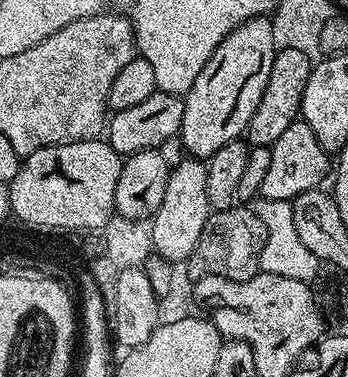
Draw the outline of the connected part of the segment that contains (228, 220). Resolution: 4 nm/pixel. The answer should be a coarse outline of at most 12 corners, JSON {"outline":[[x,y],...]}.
{"outline":[[252,208],[210,212],[190,278],[251,279],[267,231]]}

